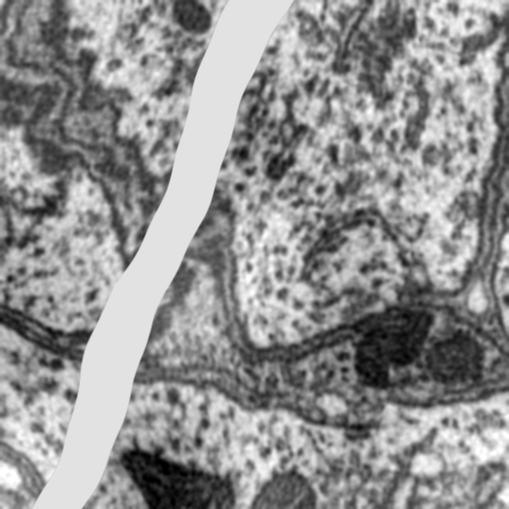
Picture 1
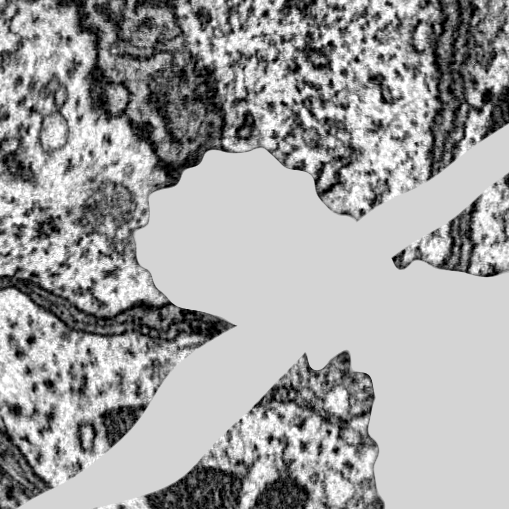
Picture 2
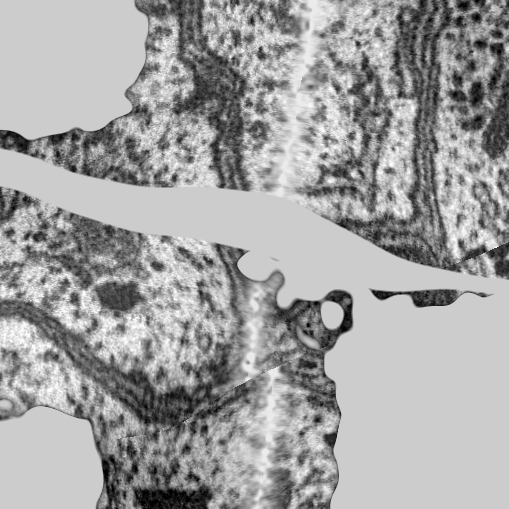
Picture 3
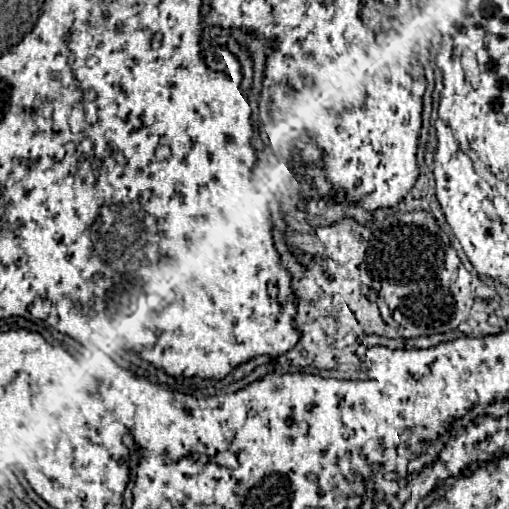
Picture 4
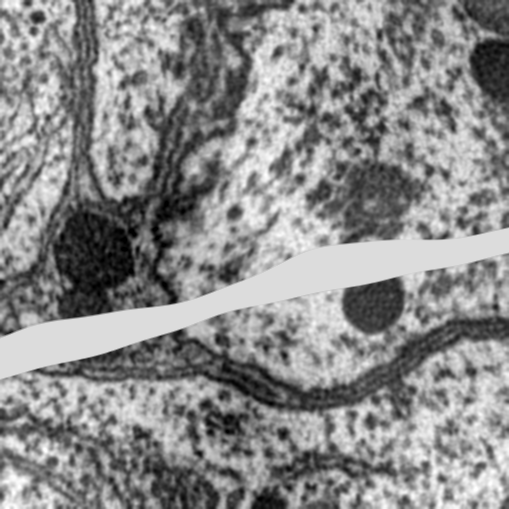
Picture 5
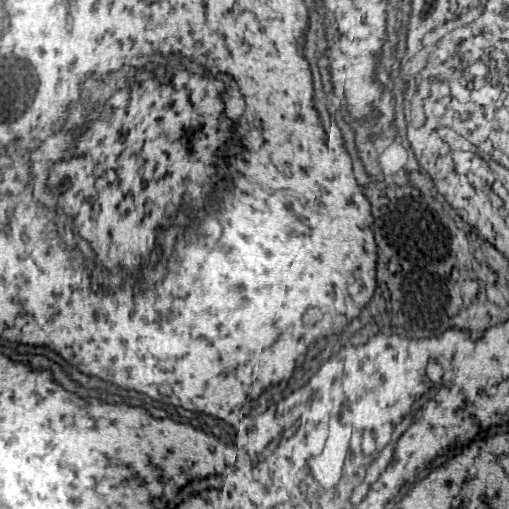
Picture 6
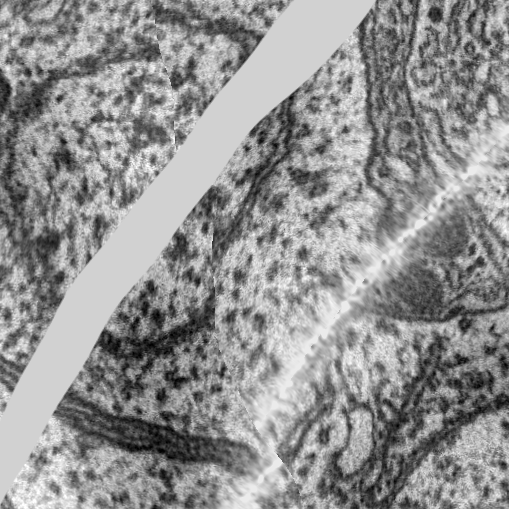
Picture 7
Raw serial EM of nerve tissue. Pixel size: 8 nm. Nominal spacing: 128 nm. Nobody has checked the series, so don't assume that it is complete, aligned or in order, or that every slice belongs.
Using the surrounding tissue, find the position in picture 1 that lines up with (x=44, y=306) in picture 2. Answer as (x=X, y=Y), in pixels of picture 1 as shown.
(x=40, y=341)

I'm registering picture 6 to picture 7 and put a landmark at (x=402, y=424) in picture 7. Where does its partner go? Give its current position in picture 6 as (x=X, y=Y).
(x=385, y=448)

